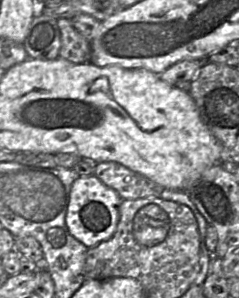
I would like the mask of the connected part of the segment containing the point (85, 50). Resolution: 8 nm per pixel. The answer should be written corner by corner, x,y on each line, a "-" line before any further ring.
58,18
57,25
61,35
59,57
74,64
90,62
91,40
75,29
71,19

